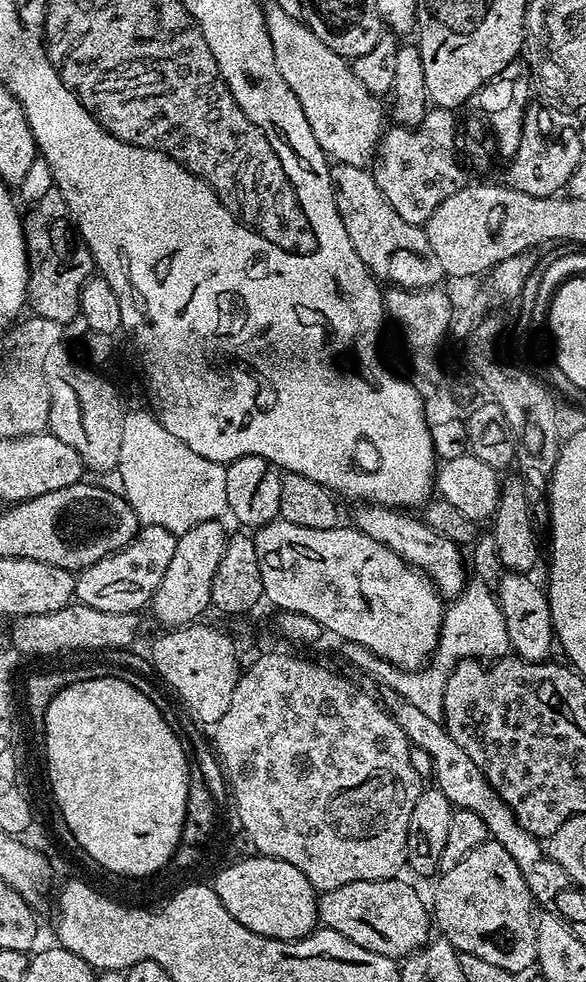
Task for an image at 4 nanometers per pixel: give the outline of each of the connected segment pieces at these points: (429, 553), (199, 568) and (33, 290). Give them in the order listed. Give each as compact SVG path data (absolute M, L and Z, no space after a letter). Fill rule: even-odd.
M367 502L356 506L352 512L351 523L359 532L374 538L374 542L382 542L394 554L398 554L407 564L424 573L431 580L436 591L444 598L455 598L464 591L466 575L466 560L460 557L461 545L450 542L442 534L438 534L430 525L424 523L423 519L414 517L404 510L386 508L381 504L370 504Z
M207 520L177 535L174 558L170 558L170 566L166 566L166 574L150 601L150 609L165 624L165 629L175 630L187 626L199 621L204 611L209 611L214 574L228 545L229 533L224 532L224 526L221 521Z
M53 186L48 193L42 195L31 210L32 216L25 215L22 220L24 245L28 247L27 303L35 315L68 326L72 319L75 321L79 317L82 288L96 272L96 263L86 242L76 231L70 206L66 206L56 187ZM40 232L48 232L48 240L52 243L52 260L40 260Z

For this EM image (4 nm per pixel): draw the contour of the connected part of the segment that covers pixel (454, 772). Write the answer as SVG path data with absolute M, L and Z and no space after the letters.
M384 688L382 694L383 707L387 708L394 722L402 726L411 747L426 750L426 754L430 754L435 787L440 788L442 794L446 794L453 806L474 810L474 814L478 814L478 818L486 822L489 837L495 840L498 846L502 846L502 850L506 850L506 854L510 854L514 862L518 862L518 870L522 870L522 878L526 878L533 901L539 907L541 904L545 913L555 913L556 899L563 894L564 887L569 887L570 881L566 870L562 870L562 866L558 866L558 862L554 862L554 858L548 856L547 847L542 843L541 837L530 834L518 822L518 818L514 818L510 806L506 806L506 802L494 790L494 786L490 786L482 770L474 766L470 754L466 754L466 750L462 750L462 746L458 746L458 742L450 738L440 720L422 714L418 706L410 706L410 702L406 702L406 698L399 696L393 688Z

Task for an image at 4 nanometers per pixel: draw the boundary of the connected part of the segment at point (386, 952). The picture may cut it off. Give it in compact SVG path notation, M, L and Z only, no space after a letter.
M404 878L346 882L346 886L338 886L338 890L330 890L317 899L316 915L323 927L350 938L350 942L358 942L362 950L393 958L407 958L427 944L434 932L425 897L423 900Z

